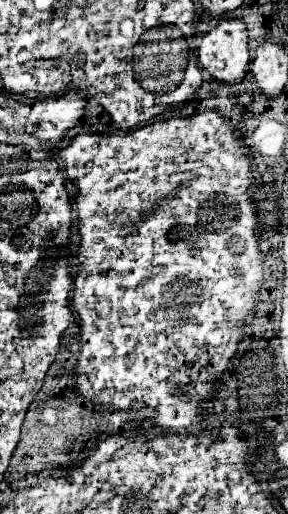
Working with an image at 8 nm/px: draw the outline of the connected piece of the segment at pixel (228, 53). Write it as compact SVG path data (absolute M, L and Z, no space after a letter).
M221 20L211 32L201 38L199 64L209 76L223 84L237 84L247 74L247 64L251 62L247 28L235 20Z

